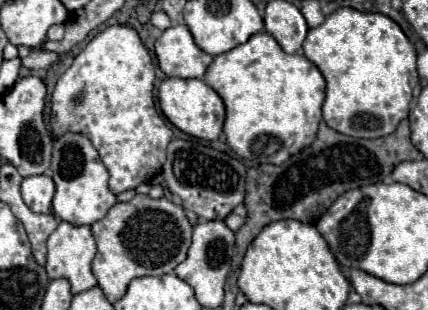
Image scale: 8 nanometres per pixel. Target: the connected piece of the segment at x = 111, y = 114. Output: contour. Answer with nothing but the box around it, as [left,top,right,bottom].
[50,25,172,193]

